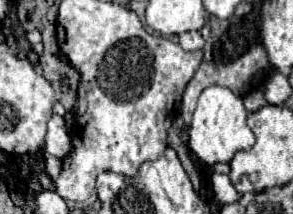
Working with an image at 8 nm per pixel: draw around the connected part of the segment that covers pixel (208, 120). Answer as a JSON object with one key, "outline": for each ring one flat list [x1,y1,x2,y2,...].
{"outline":[[209,86,197,102,197,110,193,112,193,122,189,126,189,148,207,164,231,162,235,152,253,148,255,136,247,126,247,110,243,100,235,96,229,88,223,86]]}

